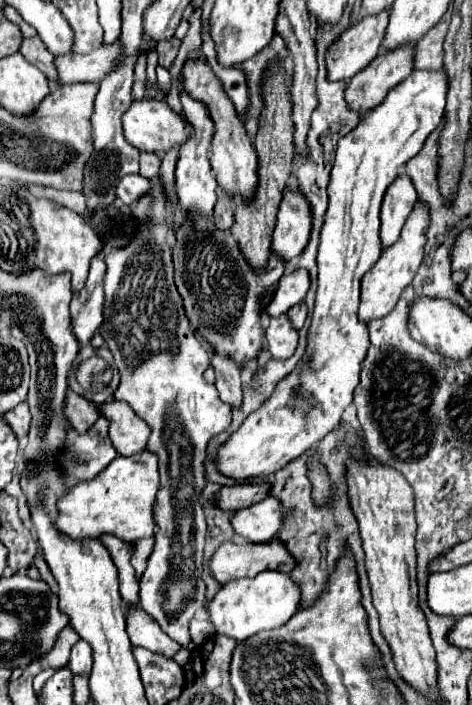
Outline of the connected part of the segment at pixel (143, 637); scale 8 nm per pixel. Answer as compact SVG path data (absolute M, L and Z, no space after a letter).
M140 608L128 610L126 624L128 624L130 642L134 646L144 646L152 652L164 654L166 658L172 658L182 648L178 646L178 642L172 642L172 638L168 638L168 634L162 632L160 624L152 616L144 614L144 610Z

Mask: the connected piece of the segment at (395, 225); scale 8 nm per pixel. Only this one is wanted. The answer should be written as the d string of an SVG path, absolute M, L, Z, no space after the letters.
M400 174L392 186L388 186L388 194L384 194L380 220L382 220L382 246L390 246L400 236L400 230L412 212L412 206L416 202L416 190L408 174Z

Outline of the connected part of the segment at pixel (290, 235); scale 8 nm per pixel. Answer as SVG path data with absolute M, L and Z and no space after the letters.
M286 188L278 212L278 224L272 236L274 252L280 254L286 262L292 260L306 248L310 232L312 232L312 206L308 198L300 190Z

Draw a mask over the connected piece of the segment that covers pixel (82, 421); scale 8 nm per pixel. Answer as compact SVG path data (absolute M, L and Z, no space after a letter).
M68 392L68 402L66 402L66 418L70 426L78 432L84 434L98 418L100 418L100 408L94 402L88 402L86 398L78 396L76 392Z

